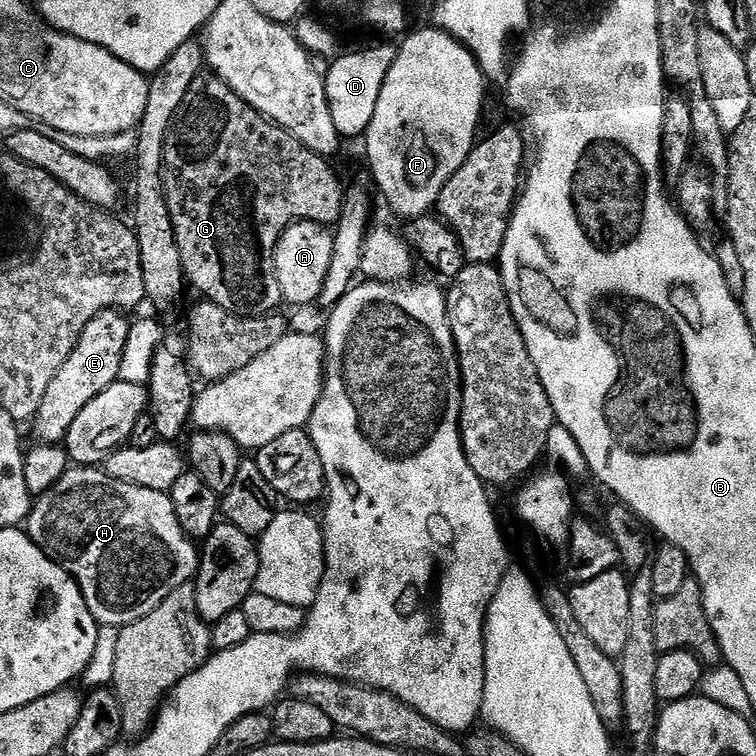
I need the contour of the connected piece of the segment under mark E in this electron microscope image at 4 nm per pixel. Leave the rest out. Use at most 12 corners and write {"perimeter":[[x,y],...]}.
{"perimeter":[[94,314],[30,421],[63,442],[74,418],[120,379],[130,320]]}

